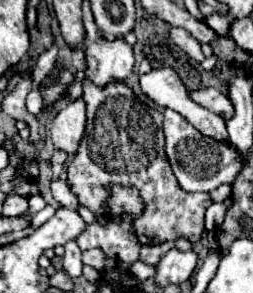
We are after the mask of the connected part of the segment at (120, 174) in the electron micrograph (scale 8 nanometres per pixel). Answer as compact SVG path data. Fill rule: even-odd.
M89 78L83 80L83 100L87 104L87 132L81 140L79 152L67 166L67 184L79 198L81 206L87 206L95 214L107 214L107 186L131 186L137 188L143 198L143 212L131 220L133 232L139 244L163 244L177 238L197 242L205 230L203 216L211 204L209 194L183 192L167 164L165 138L161 112L147 108L135 108L137 98L125 84L107 84L107 88L95 88Z

